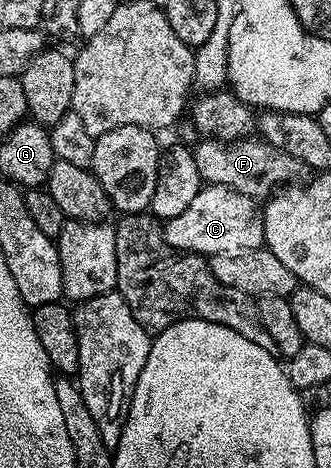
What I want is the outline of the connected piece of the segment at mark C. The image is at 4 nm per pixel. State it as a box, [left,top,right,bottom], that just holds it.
[162,183,261,257]

